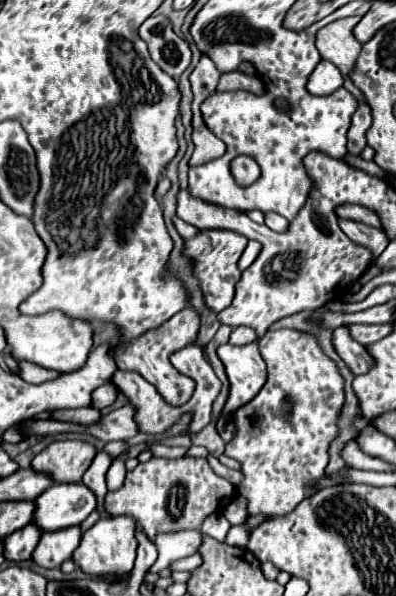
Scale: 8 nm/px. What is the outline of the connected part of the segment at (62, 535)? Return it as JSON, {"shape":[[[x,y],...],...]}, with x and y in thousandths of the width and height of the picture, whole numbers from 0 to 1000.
{"shape":[[[167,886],[167,893],[116,893],[101,903],[81,940],[106,953],[141,953],[182,933],[207,906],[207,886]]]}

